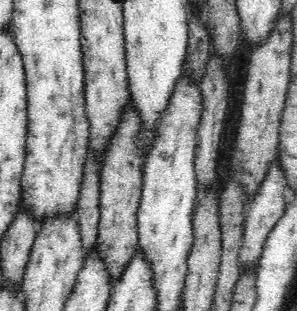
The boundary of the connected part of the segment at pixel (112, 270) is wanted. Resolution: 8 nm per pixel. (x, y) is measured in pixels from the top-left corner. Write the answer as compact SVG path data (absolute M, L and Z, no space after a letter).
M129 97L122 120L114 134L113 144L110 145L109 153L101 164L100 173L98 251L104 263L105 273L108 274L108 284L111 284L112 288L125 274L139 244L139 224L136 215L139 210L144 175L144 169L141 169L143 161L136 152L136 132L139 130L140 120Z

